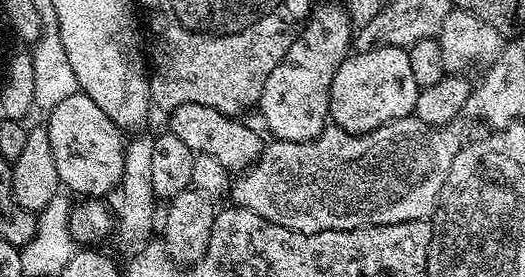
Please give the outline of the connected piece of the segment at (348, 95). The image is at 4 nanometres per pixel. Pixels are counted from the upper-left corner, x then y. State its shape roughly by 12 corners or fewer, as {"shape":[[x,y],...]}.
{"shape":[[403,47],[356,51],[328,94],[339,130],[367,135],[418,107]]}

